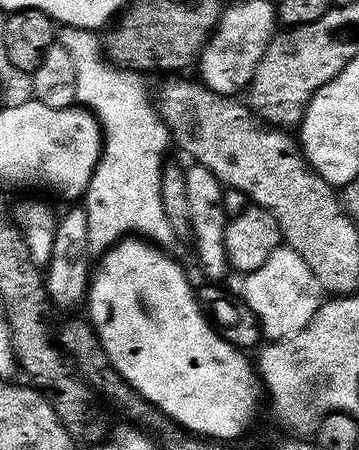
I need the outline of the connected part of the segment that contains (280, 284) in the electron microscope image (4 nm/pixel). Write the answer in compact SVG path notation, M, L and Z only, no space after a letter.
M278 246L267 262L248 273L244 280L243 299L257 315L261 331L270 341L286 340L303 330L323 303L323 293L315 274L311 274L311 266L307 266L307 262L288 246Z

